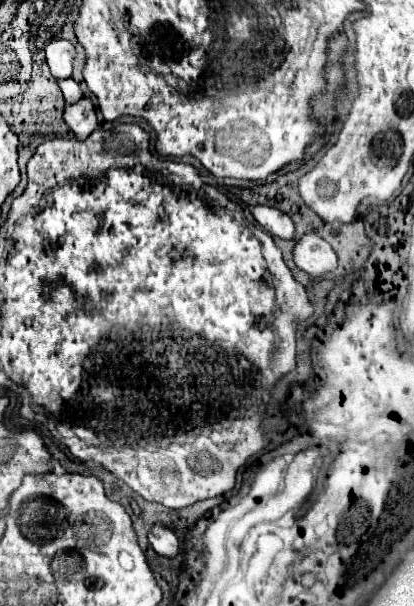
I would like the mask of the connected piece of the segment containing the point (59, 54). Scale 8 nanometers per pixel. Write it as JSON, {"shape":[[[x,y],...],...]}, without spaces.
{"shape":[[[53,40],[45,46],[45,56],[47,56],[47,64],[51,68],[51,74],[55,78],[69,78],[71,76],[71,60],[75,56],[75,48],[71,42],[67,40]]]}

